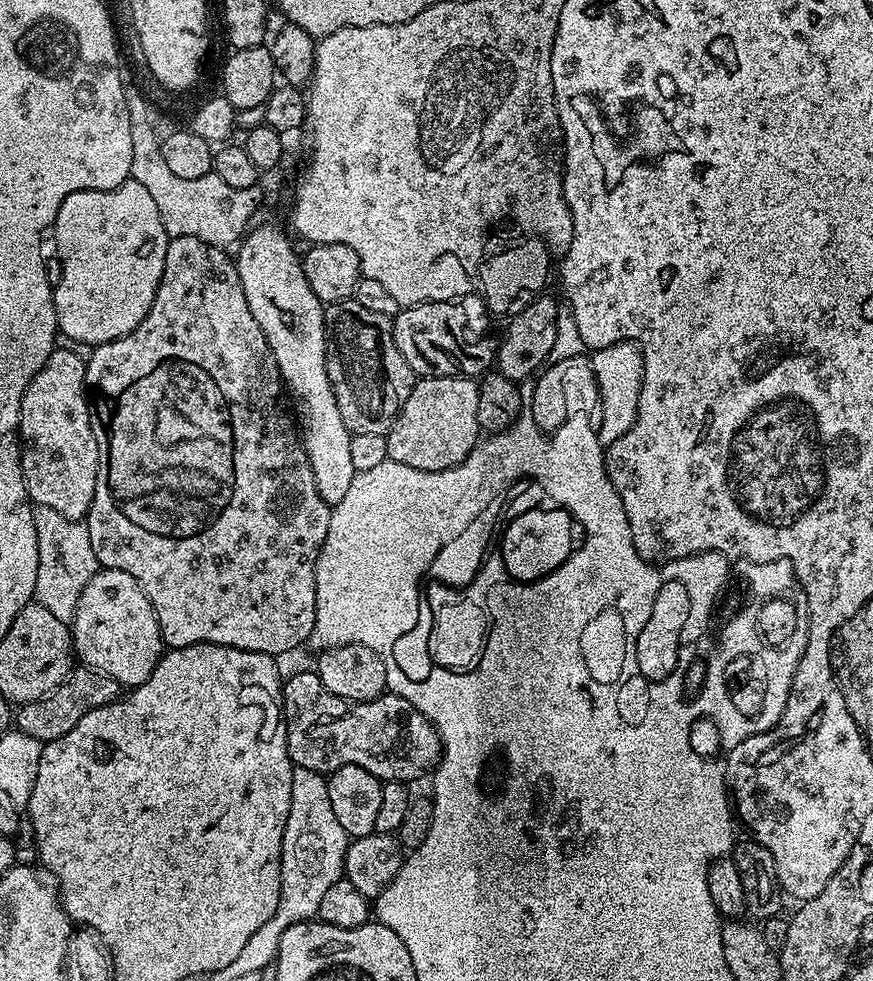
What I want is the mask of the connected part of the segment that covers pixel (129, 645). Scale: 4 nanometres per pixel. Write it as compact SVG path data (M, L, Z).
M101 568L90 582L86 582L70 627L72 647L79 663L105 672L128 690L150 678L166 648L160 637L158 618L146 594L130 574L113 568Z

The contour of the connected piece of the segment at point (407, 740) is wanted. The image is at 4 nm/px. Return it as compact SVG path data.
M308 670L308 672L296 672L289 680L287 677L287 679L283 681L282 707L284 710L284 725L286 726L286 734L288 735L288 753L295 767L330 774L342 766L362 766L362 770L370 770L370 774L374 774L381 782L387 782L389 780L413 782L412 780L418 779L419 776L425 775L424 777L427 777L429 773L435 769L436 765L440 763L442 749L440 747L440 735L436 733L435 724L431 724L417 708L410 706L410 702L406 702L406 698L402 698L401 696L385 694L370 702L358 702L357 704L353 704L351 700L343 700L334 694L330 694L330 690L326 690L326 686L322 686L322 682L318 678L316 671Z

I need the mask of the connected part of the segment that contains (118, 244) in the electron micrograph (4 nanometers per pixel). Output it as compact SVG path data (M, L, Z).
M131 178L123 180L114 190L82 190L70 194L58 206L54 233L56 232L56 252L60 255L60 281L55 281L52 297L54 298L54 314L56 326L62 334L68 334L78 342L88 344L105 344L114 342L126 334L130 334L146 318L150 306L154 302L154 294L158 294L158 286L162 282L162 270L166 266L166 250L168 249L168 231L162 226L162 218L158 214L158 205L152 195L146 191L146 186L140 185L137 180Z

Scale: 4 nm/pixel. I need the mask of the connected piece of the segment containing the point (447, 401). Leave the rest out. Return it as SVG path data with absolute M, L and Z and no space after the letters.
M425 376L417 379L410 398L388 431L388 459L414 466L414 470L437 472L458 466L476 449L482 436L478 422L479 383L466 376Z

